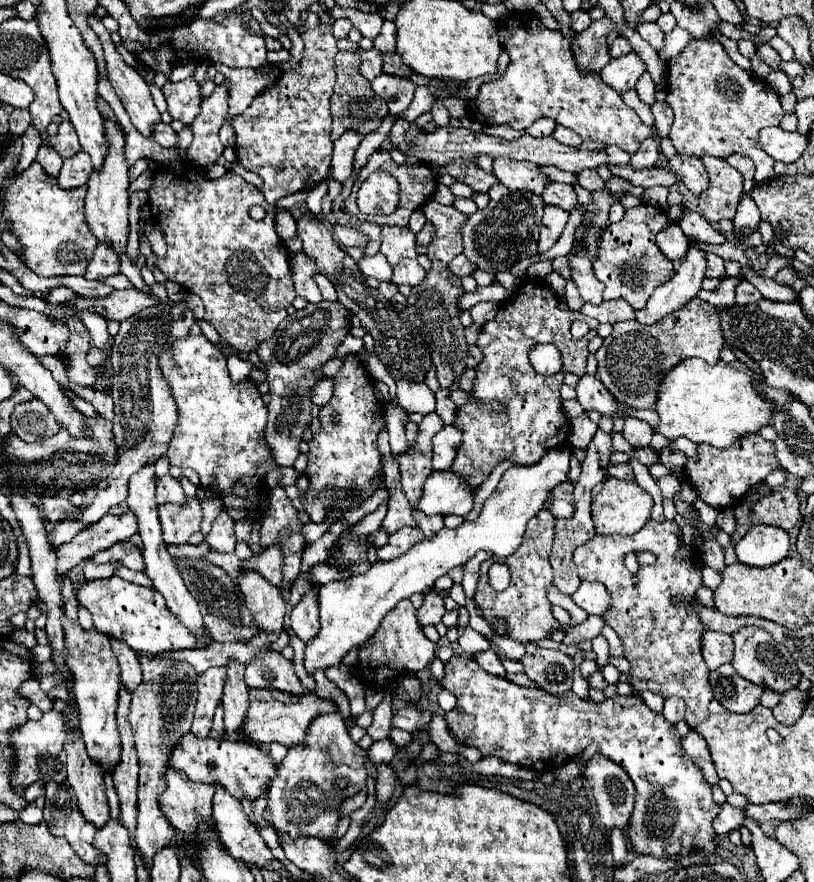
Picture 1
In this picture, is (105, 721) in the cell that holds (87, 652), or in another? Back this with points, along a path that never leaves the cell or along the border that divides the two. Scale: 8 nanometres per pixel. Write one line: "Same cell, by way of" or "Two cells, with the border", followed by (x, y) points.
Same cell, by way of (99, 685)

